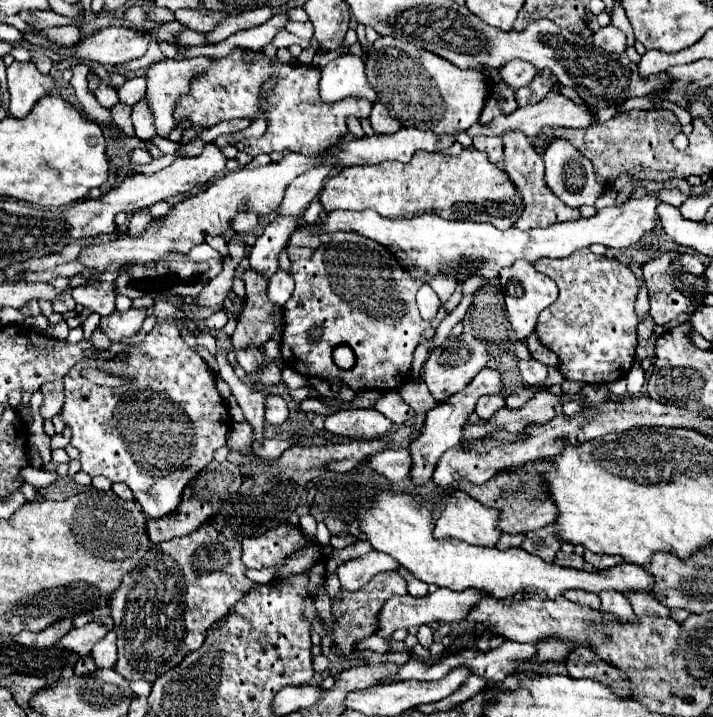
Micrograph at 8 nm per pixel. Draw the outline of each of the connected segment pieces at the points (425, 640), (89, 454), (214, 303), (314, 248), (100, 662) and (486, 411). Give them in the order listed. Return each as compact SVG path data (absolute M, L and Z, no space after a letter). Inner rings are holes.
M422 625L418 629L417 638L424 648L430 648L434 642L434 629L431 625Z
M156 324L142 342L130 344L120 354L124 360L96 360L100 368L110 370L121 378L131 379L118 388L96 386L82 378L80 370L92 366L92 362L78 362L70 368L70 372L64 376L66 398L60 416L72 432L70 444L80 450L82 470L90 476L106 476L110 482L128 484L144 514L148 518L160 518L180 504L180 492L184 490L184 484L188 484L192 476L206 468L212 462L212 454L226 444L230 414L224 398L216 390L216 378L210 376L208 364L182 340L180 330L174 324Z
M224 258L224 268L222 268L220 276L216 276L214 280L210 280L204 286L204 290L196 296L196 304L198 306L210 306L210 308L222 306L226 294L230 292L230 286L232 286L232 278L234 278L234 270L236 268L238 268L236 260Z
M314 226L298 228L286 246L288 258L292 262L292 276L294 276L294 292L290 300L284 304L284 330L280 340L282 360L288 368L298 372L306 378L322 378L332 380L340 378L352 390L396 390L398 386L406 384L410 378L410 364L412 354L420 342L420 334L426 328L436 328L444 318L446 310L440 308L434 320L422 320L418 306L416 306L416 290L422 284L430 284L440 302L448 300L456 288L456 280L450 276L426 276L426 278L410 278L398 264L388 256L388 250L380 248L374 240L364 236L356 236L354 232L326 232L316 234ZM312 326L322 326L324 336L320 342L310 342L308 334ZM340 344L348 344L356 354L356 366L350 372L340 370L332 360L332 350Z
M110 630L96 646L92 648L92 658L98 668L114 668L116 664L116 634Z
M490 394L490 396L480 396L480 400L476 402L476 414L482 420L488 420L498 408L504 408L506 400L502 394Z

